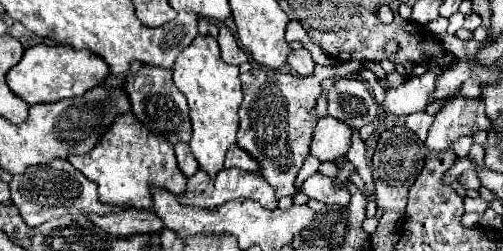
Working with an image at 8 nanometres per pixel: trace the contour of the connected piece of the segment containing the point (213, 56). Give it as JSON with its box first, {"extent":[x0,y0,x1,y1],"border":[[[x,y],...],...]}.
{"extent":[173,35,243,177],"border":[[[211,35],[195,37],[189,47],[185,47],[173,65],[173,83],[187,97],[193,137],[191,137],[191,153],[199,163],[199,169],[215,177],[223,169],[223,159],[229,145],[235,143],[237,133],[237,109],[243,99],[239,67],[221,61],[219,45]]]}

